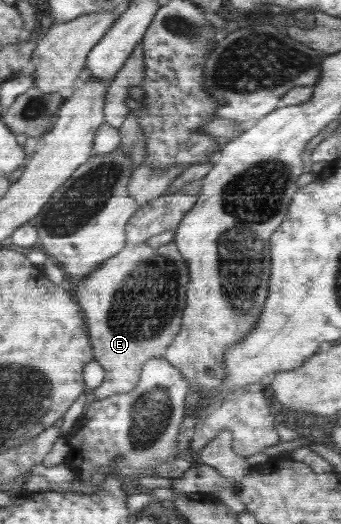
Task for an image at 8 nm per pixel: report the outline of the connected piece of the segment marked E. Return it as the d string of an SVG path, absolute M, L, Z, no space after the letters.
M184 189L165 192L160 197L152 199L139 210L125 227L125 246L114 257L104 261L103 266L94 274L73 287L80 307L87 314L88 327L92 327L92 343L96 343L96 363L104 369L104 379L97 388L90 392L96 400L102 400L114 394L128 393L139 383L142 377L143 365L152 359L160 359L168 346L182 330L182 317L186 305L186 285L188 285L188 265L184 263L183 255L178 246L169 244L158 249L148 245L148 239L160 235L164 231L174 231L179 223L195 206L198 197L189 195Z

